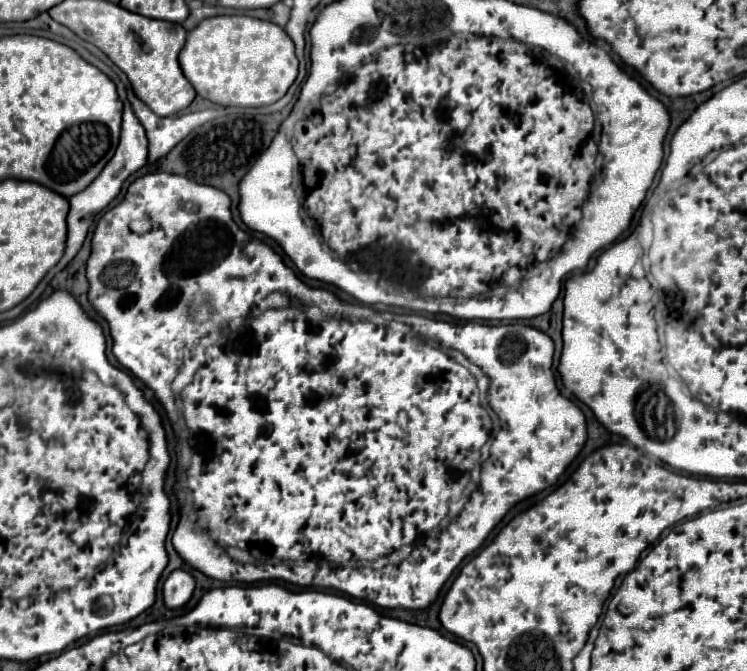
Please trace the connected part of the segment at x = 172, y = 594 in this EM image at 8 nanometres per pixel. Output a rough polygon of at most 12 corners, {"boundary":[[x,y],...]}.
{"boundary":[[174,570],[162,586],[166,608],[184,606],[194,592],[194,578]]}

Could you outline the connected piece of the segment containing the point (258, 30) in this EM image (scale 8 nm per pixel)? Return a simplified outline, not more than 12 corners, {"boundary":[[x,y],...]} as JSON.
{"boundary":[[202,20],[180,52],[194,90],[270,106],[298,76],[274,22]]}

